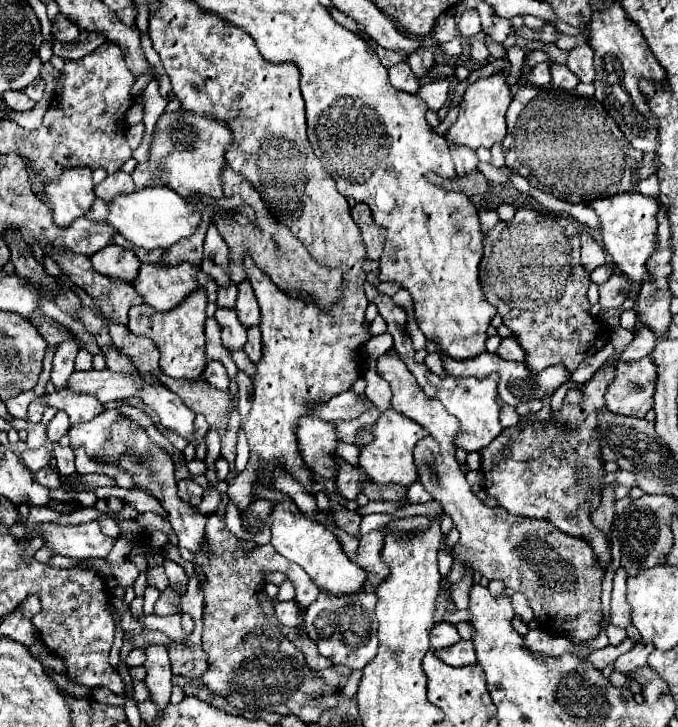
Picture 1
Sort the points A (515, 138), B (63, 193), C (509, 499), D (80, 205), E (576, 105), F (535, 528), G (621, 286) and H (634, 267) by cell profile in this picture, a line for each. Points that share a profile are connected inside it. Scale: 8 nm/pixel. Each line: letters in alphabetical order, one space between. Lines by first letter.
A E
B D
C
F
G
H

